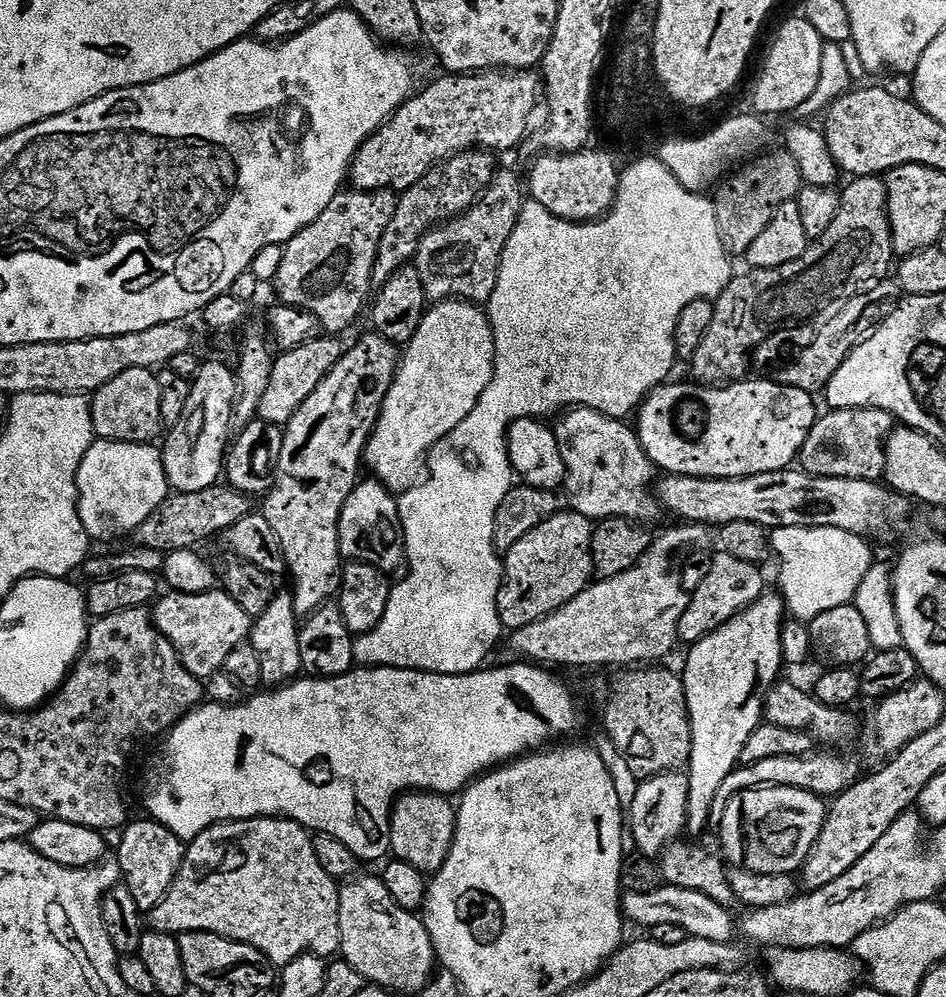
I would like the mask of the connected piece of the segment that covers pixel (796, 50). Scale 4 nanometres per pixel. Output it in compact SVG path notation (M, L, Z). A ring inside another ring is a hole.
M803 18L788 20L776 32L772 40L772 49L764 60L764 69L756 80L756 93L752 96L752 104L761 117L780 116L783 112L795 113L818 90L818 78L822 74L822 54L824 40Z

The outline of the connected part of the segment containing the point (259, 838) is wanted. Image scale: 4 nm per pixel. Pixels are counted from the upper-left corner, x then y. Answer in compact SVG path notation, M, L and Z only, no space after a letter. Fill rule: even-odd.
M257 818L255 820L230 820L221 822L198 834L187 845L184 861L178 870L178 878L170 886L166 898L150 914L150 928L156 934L179 934L182 932L209 932L215 936L224 936L228 940L237 940L243 944L254 946L271 962L283 966L294 958L311 953L313 956L332 958L340 950L340 923L338 922L338 902L340 901L340 888L337 881L322 870L318 862L318 854L314 854L313 837L307 828L303 828L294 820L287 818Z

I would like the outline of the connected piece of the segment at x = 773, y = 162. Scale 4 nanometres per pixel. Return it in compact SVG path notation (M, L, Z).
M768 150L749 159L715 189L718 230L729 257L743 257L748 253L750 246L754 246L754 241L761 236L762 230L770 226L770 218L778 214L778 206L794 200L801 190L798 162L786 150L779 151Z

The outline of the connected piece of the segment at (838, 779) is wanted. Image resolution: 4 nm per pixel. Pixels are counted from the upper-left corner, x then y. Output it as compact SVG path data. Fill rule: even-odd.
M787 756L786 758L766 758L762 762L745 764L736 767L722 782L718 790L718 798L714 798L712 807L712 824L718 826L726 814L726 806L738 794L742 794L748 788L763 788L771 786L774 788L793 788L804 790L821 798L835 798L847 790L851 784L861 779L860 764L856 760L843 760L840 756Z

